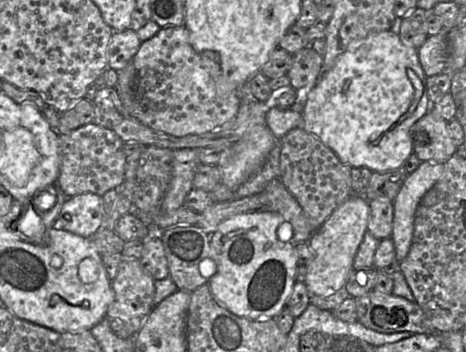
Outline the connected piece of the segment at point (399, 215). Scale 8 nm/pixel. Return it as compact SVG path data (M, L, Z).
M421 162L414 172L407 175L393 201L394 218L391 239L399 262L404 260L410 250L418 204L441 178L443 171L444 163Z

